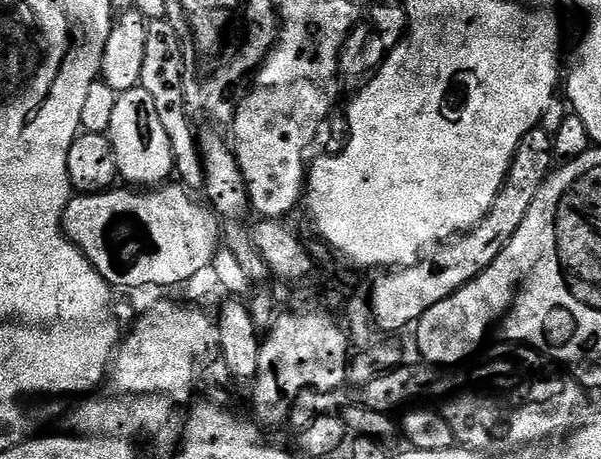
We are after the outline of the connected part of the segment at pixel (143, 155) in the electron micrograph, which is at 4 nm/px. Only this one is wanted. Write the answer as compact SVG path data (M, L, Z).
M136 87L118 94L107 134L115 149L118 176L129 182L126 184L137 189L152 189L164 184L168 180L165 178L174 174L171 141L167 141L167 132L159 122L155 100L147 89Z

